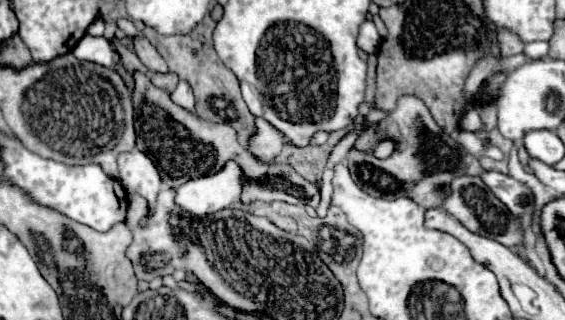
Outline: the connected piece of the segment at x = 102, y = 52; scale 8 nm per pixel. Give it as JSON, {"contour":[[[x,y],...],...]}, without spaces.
{"contour":[[[83,35],[79,43],[71,51],[81,61],[99,63],[103,67],[113,67],[113,49],[105,37],[91,37]]]}

